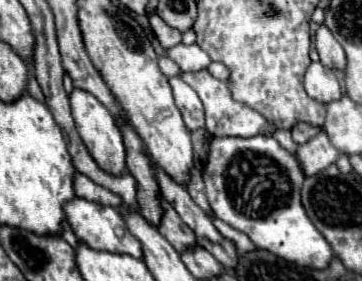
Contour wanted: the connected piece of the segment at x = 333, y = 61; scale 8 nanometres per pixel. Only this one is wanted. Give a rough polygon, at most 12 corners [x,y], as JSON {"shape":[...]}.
{"shape":[[325,25],[315,33],[321,63],[345,69],[345,51]]}

